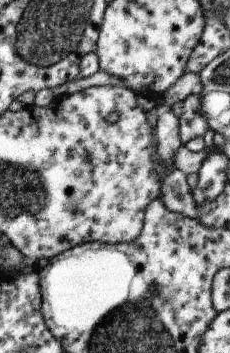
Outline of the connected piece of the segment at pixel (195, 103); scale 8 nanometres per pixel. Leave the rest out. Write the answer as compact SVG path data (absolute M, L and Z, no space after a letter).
M191 93L185 97L183 112L178 118L178 137L181 145L195 137L203 138L208 131L206 122L200 115L200 100L198 93Z

